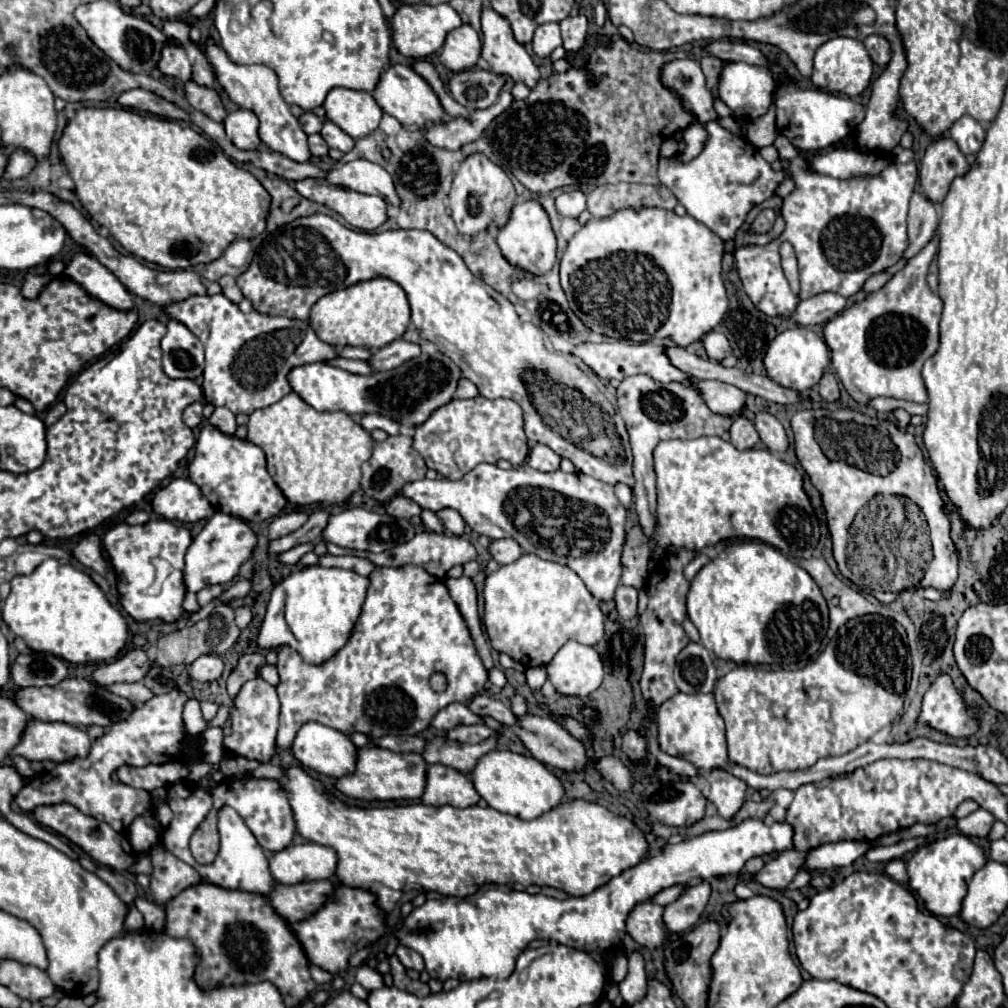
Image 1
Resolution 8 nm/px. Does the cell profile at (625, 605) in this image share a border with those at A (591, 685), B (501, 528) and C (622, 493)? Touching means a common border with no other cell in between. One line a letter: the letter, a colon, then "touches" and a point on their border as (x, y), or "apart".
A: apart
B: touches (615, 591)
C: apart

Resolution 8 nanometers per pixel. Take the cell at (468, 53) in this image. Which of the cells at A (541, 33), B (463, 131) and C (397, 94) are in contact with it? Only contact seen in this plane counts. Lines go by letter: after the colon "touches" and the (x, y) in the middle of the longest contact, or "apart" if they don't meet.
A: apart
B: apart
C: apart

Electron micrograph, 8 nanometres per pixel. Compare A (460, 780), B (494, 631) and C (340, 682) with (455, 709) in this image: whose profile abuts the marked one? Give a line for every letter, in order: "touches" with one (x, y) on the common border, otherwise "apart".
A: apart
B: apart
C: touches (445, 707)

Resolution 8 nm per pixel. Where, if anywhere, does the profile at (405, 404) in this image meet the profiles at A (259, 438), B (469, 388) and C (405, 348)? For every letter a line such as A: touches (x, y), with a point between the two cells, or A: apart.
A: touches (321, 411)
B: touches (457, 386)
C: touches (401, 365)

